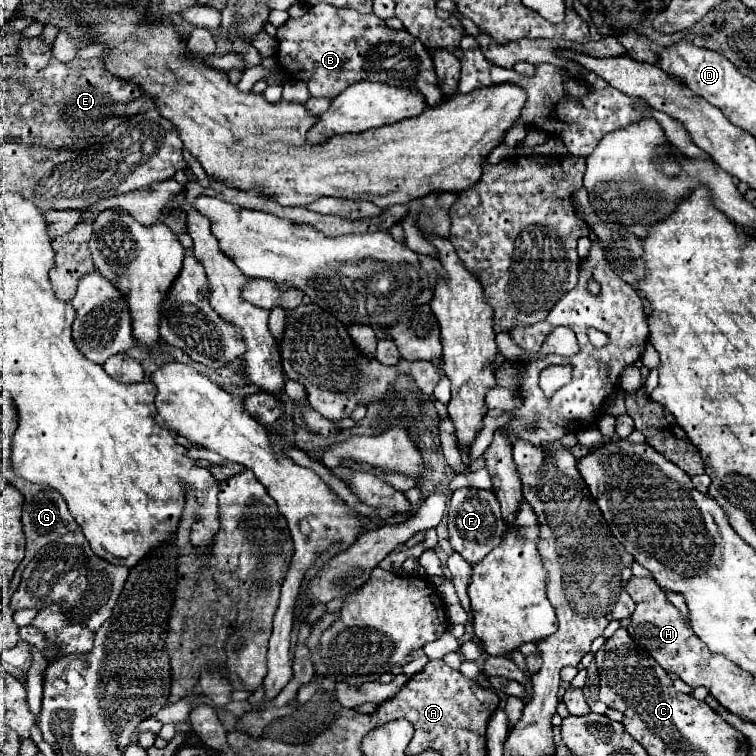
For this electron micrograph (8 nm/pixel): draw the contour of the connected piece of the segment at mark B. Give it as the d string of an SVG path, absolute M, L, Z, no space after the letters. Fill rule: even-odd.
M316 4L304 16L290 18L276 32L276 60L288 80L300 80L314 98L336 98L354 82L370 80L402 90L416 90L428 106L444 100L430 50L406 30L392 30L376 14Z

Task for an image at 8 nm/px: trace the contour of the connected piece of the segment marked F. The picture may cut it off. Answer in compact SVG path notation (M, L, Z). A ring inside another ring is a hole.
M456 490L448 502L448 530L452 548L462 554L470 564L480 562L492 548L500 544L506 530L496 494L490 490Z

